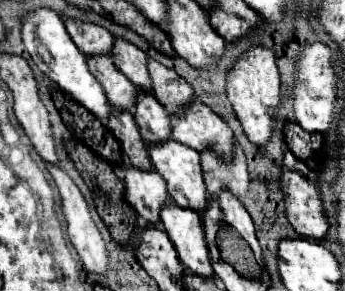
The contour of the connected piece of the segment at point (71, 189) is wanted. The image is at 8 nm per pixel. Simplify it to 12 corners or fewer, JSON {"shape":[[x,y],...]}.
{"shape":[[48,165],[62,199],[68,239],[84,267],[108,271],[108,251],[88,205],[58,167]]}

